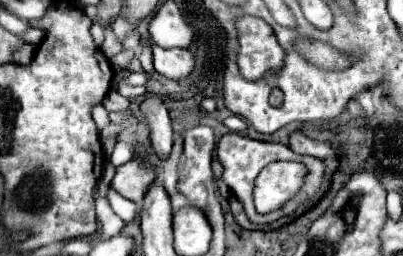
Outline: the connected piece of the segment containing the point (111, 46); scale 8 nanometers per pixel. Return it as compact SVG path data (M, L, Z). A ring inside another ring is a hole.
M106 24L106 26L104 26L104 34L106 34L106 40L104 40L104 44L102 44L100 48L102 48L102 52L106 54L106 58L114 58L114 56L122 50L122 44L114 38L112 24Z

